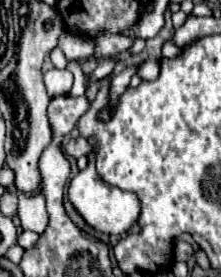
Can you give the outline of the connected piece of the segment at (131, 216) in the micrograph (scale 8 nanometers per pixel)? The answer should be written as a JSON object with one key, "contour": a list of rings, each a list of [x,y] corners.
{"contour":[[[91,136],[87,138],[87,142],[93,146],[93,152],[87,156],[89,164],[85,170],[81,170],[69,184],[69,200],[75,206],[75,210],[83,216],[83,220],[95,228],[97,232],[103,234],[123,234],[131,228],[131,224],[137,220],[139,216],[139,200],[137,196],[133,196],[133,192],[125,192],[117,186],[107,184],[95,170],[95,154],[97,154],[97,140]]]}

